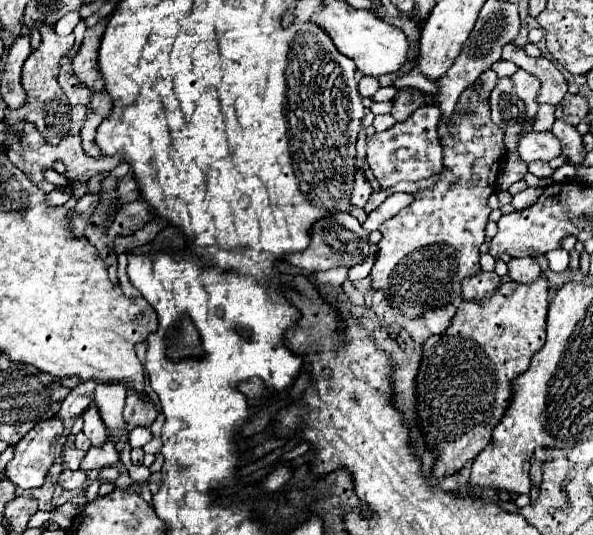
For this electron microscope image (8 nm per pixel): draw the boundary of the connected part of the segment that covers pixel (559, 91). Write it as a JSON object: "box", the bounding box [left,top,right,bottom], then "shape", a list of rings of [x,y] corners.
{"box":[502,43,568,105],"shape":[[[512,43],[504,45],[502,59],[516,63],[518,67],[536,75],[542,81],[542,89],[538,93],[538,103],[558,105],[564,99],[564,95],[568,93],[568,83],[566,83],[564,75],[560,73],[560,69],[550,59],[532,59]]]}

